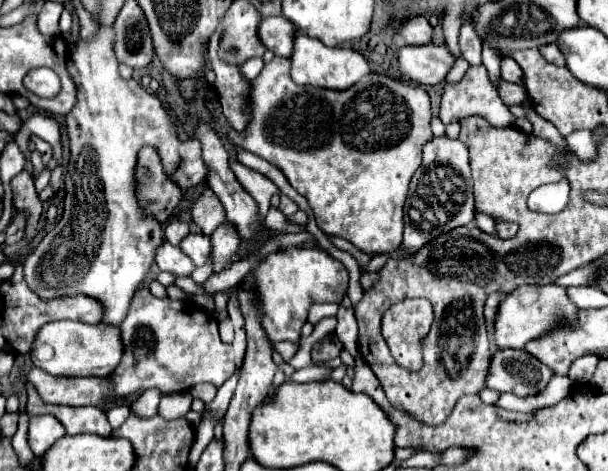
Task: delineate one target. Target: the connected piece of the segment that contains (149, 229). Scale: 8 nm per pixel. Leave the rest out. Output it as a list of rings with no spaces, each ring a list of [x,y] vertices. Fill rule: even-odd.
[[[100,27],[98,31],[98,37],[90,43],[76,43],[74,49],[70,51],[70,77],[74,79],[76,83],[76,105],[72,107],[72,111],[66,115],[66,129],[68,129],[68,141],[70,141],[70,161],[68,161],[68,167],[66,167],[66,173],[64,173],[64,213],[62,213],[62,219],[58,223],[52,225],[52,229],[42,237],[42,241],[38,243],[38,247],[26,257],[26,261],[22,263],[22,269],[24,269],[24,281],[26,285],[38,293],[40,299],[56,299],[56,295],[86,295],[86,297],[92,297],[96,301],[100,301],[102,305],[102,325],[108,325],[108,327],[118,327],[124,317],[128,315],[128,309],[130,309],[130,303],[132,303],[132,297],[138,289],[138,285],[144,281],[150,265],[154,263],[154,249],[162,243],[164,239],[164,233],[162,233],[162,225],[154,219],[154,217],[148,217],[144,215],[144,205],[140,205],[138,197],[136,197],[136,165],[138,165],[138,151],[144,147],[144,145],[152,145],[160,159],[162,159],[162,165],[164,165],[164,173],[180,187],[180,189],[190,189],[190,187],[196,187],[200,185],[204,179],[206,179],[206,167],[204,167],[204,161],[200,157],[200,143],[196,139],[188,139],[188,141],[180,141],[178,139],[178,133],[176,133],[176,125],[168,113],[168,109],[162,105],[162,101],[156,97],[156,95],[150,95],[142,85],[138,85],[134,79],[126,81],[120,77],[118,73],[118,59],[114,55],[114,49],[112,49],[112,27]]]

